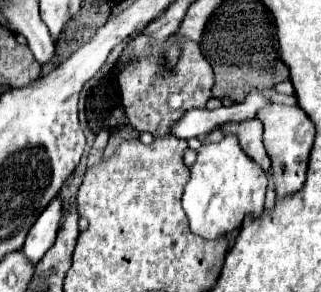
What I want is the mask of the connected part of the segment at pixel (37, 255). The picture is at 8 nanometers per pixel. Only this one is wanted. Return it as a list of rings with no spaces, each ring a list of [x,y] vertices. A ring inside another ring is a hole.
[[[57,195],[45,207],[45,211],[39,215],[39,219],[31,227],[31,231],[27,235],[27,241],[23,245],[23,253],[27,255],[27,259],[31,263],[41,261],[41,257],[47,253],[47,249],[55,243],[57,231],[61,227],[61,217],[63,217],[63,201]]]

